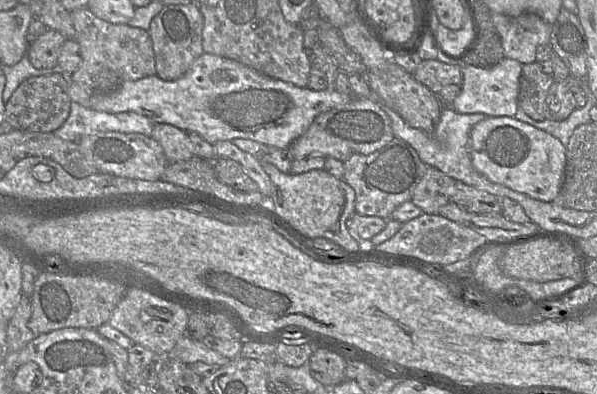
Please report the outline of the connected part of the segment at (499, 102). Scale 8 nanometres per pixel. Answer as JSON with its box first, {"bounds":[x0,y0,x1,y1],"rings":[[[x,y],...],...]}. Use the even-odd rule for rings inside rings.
{"bounds":[452,58,522,117],"rings":[[[503,58],[489,68],[462,64],[463,85],[452,108],[460,114],[483,113],[489,117],[514,117],[518,107],[518,94],[522,65],[519,61]]]}

